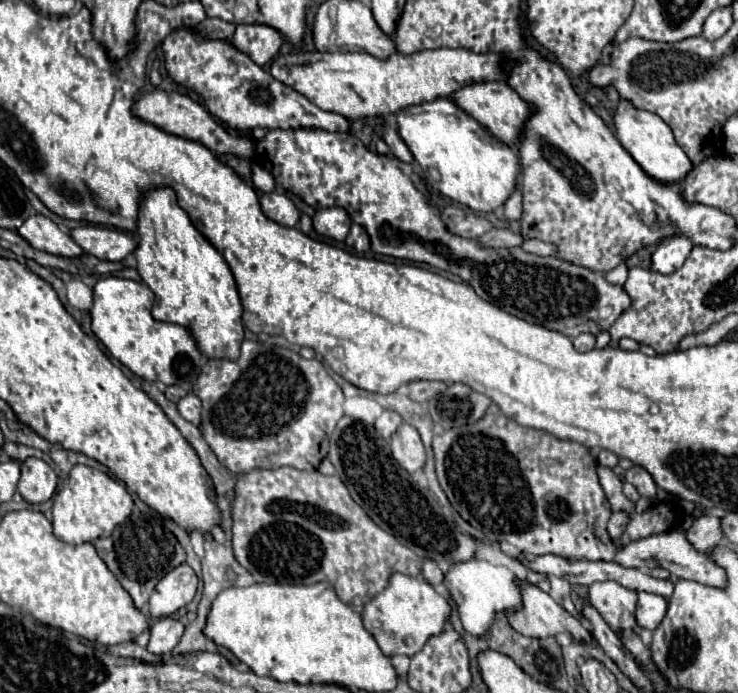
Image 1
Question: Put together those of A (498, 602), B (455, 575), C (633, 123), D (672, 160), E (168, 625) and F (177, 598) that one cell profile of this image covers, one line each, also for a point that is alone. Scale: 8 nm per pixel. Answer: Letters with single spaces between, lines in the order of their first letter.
A B
C D
E
F

